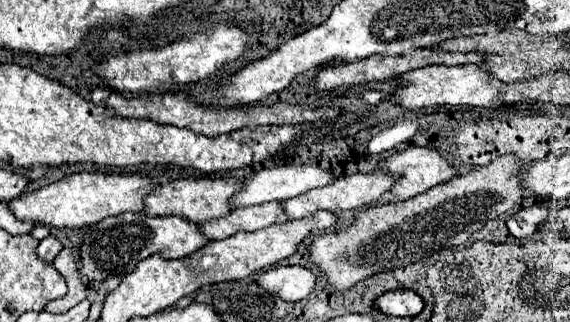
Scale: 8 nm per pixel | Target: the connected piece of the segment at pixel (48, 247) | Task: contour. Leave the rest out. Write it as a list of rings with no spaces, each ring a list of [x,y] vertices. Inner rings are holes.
[[[48,236],[48,238],[44,238],[44,240],[40,242],[40,246],[38,246],[38,256],[40,256],[44,262],[52,262],[62,248],[64,248],[64,246],[62,246],[62,242],[60,242],[58,238]]]

